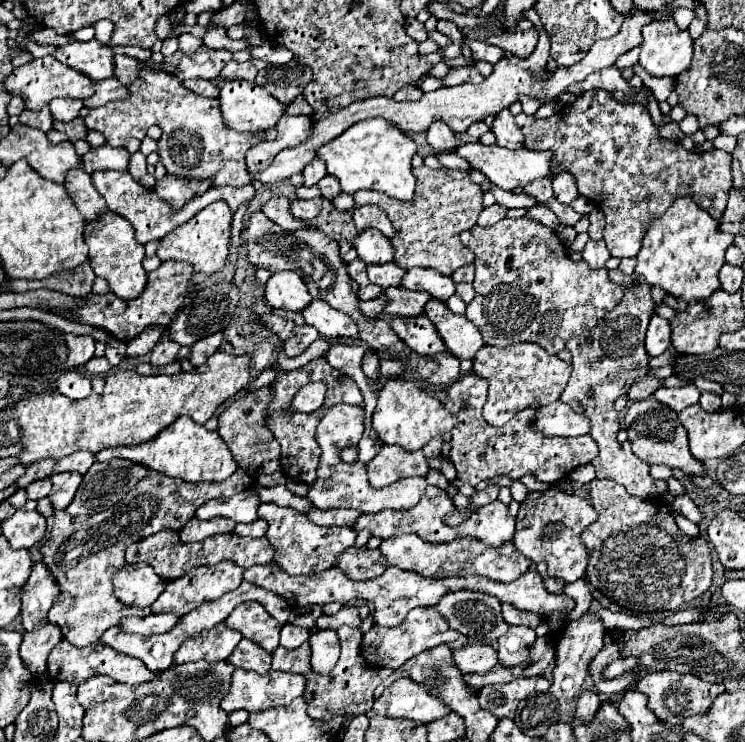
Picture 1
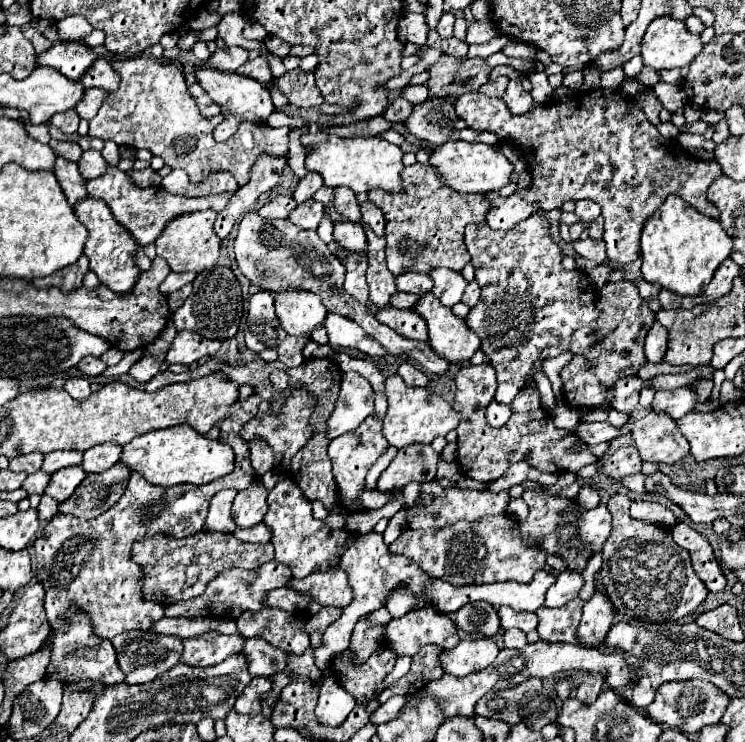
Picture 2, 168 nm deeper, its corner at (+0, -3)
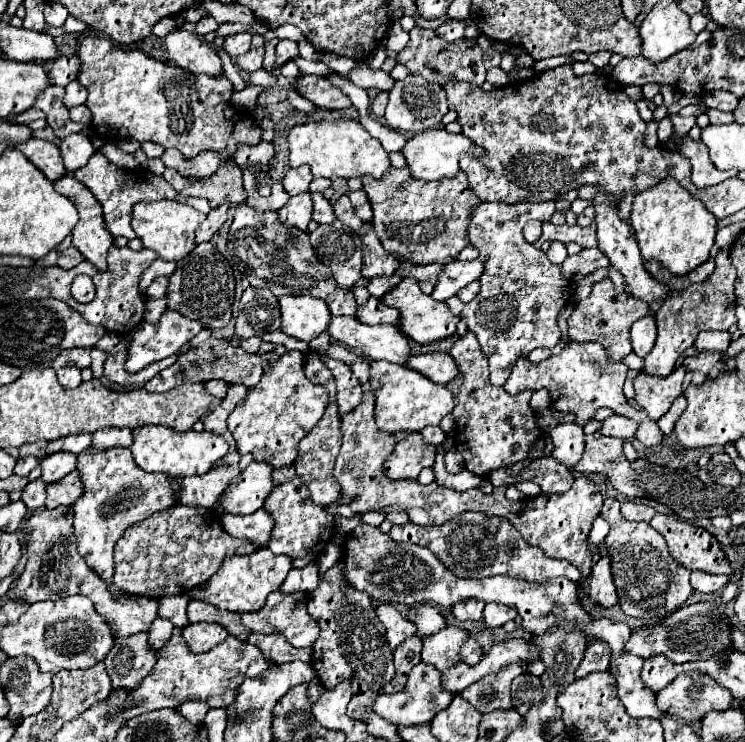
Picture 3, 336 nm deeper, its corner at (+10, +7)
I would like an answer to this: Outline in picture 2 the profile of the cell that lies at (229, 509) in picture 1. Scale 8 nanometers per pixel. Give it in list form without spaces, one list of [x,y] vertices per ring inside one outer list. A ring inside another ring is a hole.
[[[255,480],[247,490],[239,492],[233,500],[231,516],[239,528],[251,528],[259,524],[267,514],[267,488],[261,480]]]

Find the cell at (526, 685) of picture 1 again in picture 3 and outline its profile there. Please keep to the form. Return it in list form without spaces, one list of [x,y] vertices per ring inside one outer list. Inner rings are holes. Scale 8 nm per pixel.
[[[513,664],[493,676],[481,678],[477,684],[471,684],[469,688],[465,688],[465,692],[461,692],[461,696],[481,714],[493,712],[497,708],[509,710],[509,708],[513,708],[511,680],[515,676],[519,676],[521,672],[523,672],[523,668],[519,664],[517,666]]]

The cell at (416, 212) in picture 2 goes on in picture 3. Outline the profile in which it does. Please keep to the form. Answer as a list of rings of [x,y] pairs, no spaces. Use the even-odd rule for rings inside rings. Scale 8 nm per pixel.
[[[389,168],[381,180],[365,176],[363,190],[369,196],[373,208],[373,226],[387,254],[413,264],[447,264],[469,244],[467,218],[469,208],[479,202],[467,190],[467,176],[455,176],[453,180],[425,182],[411,176],[409,168]]]

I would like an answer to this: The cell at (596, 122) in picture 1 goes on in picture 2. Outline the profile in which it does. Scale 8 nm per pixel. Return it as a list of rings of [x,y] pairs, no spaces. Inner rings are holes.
[[[589,90],[571,96],[567,102],[549,100],[547,104],[533,102],[533,108],[527,114],[511,114],[505,102],[499,98],[489,98],[483,94],[463,94],[455,102],[457,116],[465,120],[467,128],[475,132],[493,132],[499,142],[509,142],[519,152],[523,152],[527,160],[527,170],[531,174],[529,186],[523,190],[515,190],[511,196],[501,194],[485,194],[489,200],[487,224],[495,230],[509,230],[521,220],[527,220],[537,210],[555,210],[561,208],[567,200],[595,200],[601,206],[601,214],[605,218],[605,236],[607,242],[607,258],[617,264],[629,264],[637,260],[637,248],[641,238],[641,228],[645,220],[665,202],[669,194],[681,196],[693,208],[709,218],[719,218],[717,206],[707,200],[707,188],[711,182],[721,176],[721,166],[717,162],[703,162],[691,156],[681,148],[677,140],[667,140],[659,134],[659,130],[647,120],[645,112],[637,106],[637,102],[621,90]]]

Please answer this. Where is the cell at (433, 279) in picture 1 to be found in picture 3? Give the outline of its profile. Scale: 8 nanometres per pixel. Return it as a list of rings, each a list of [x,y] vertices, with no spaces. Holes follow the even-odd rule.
[[[471,260],[471,262],[449,262],[445,264],[445,268],[439,272],[437,284],[431,292],[433,300],[447,300],[451,296],[455,296],[465,284],[477,280],[483,272],[483,264],[481,260]]]

